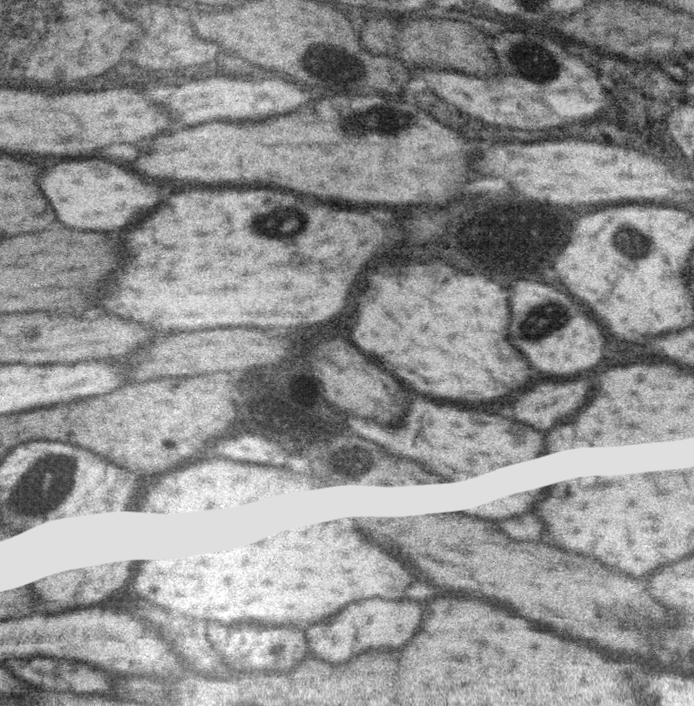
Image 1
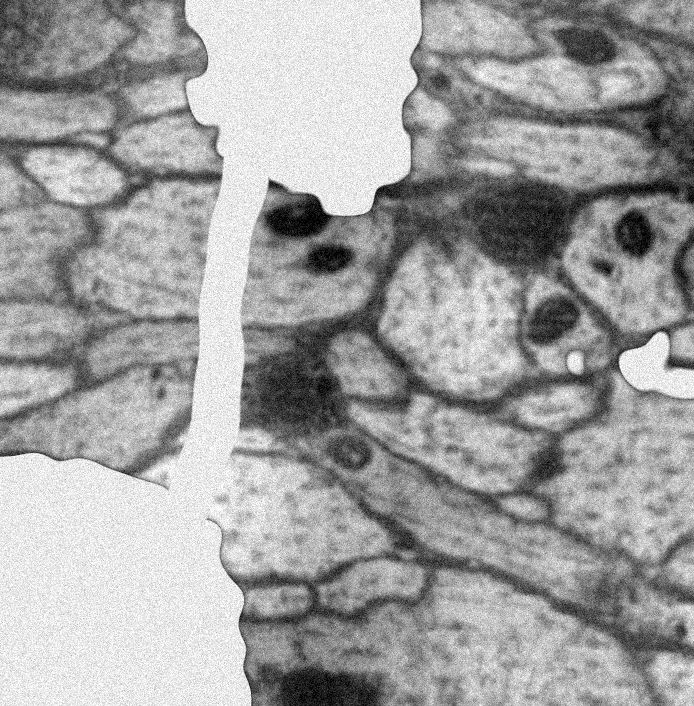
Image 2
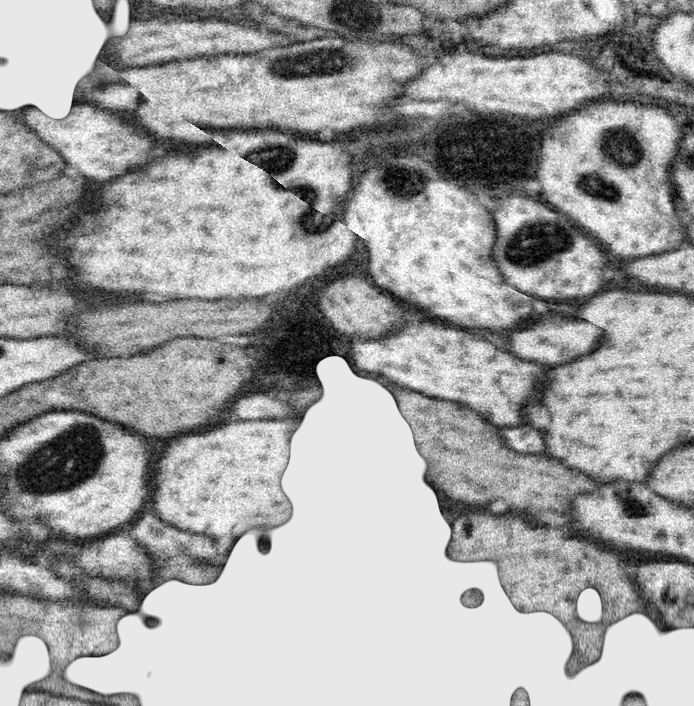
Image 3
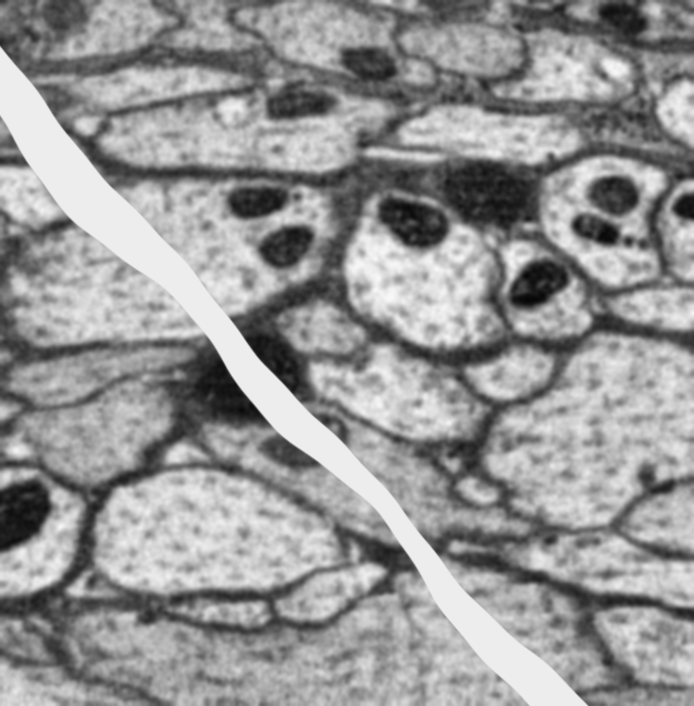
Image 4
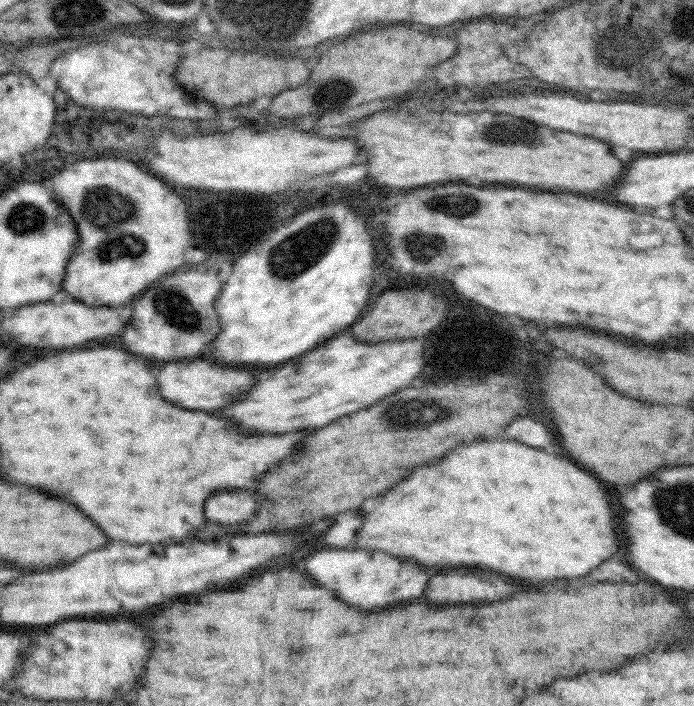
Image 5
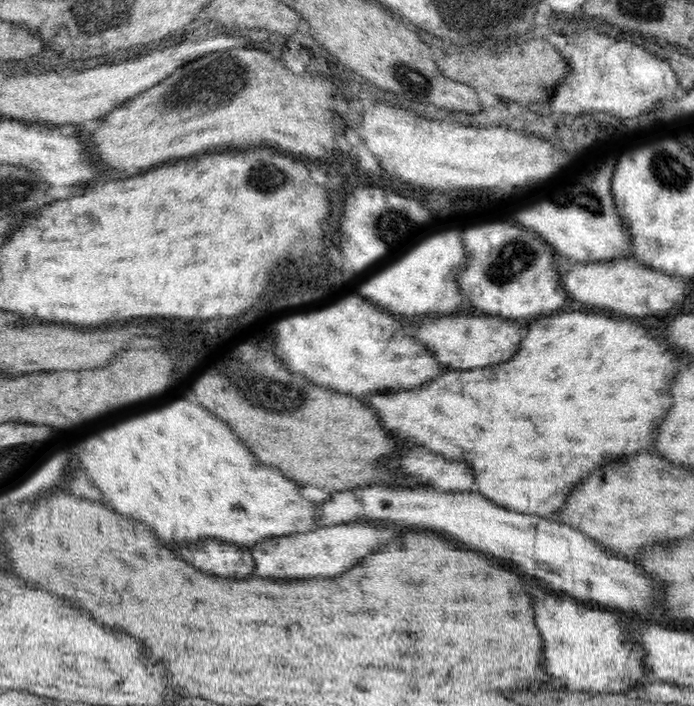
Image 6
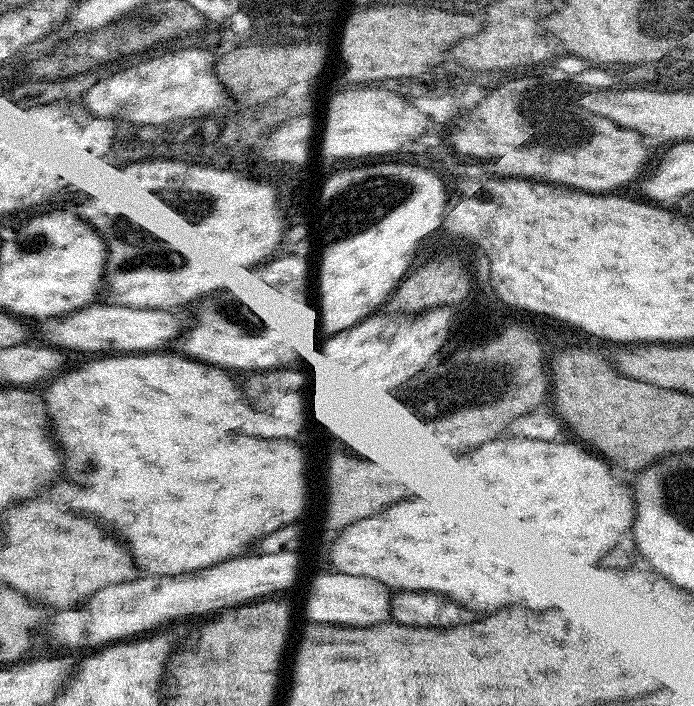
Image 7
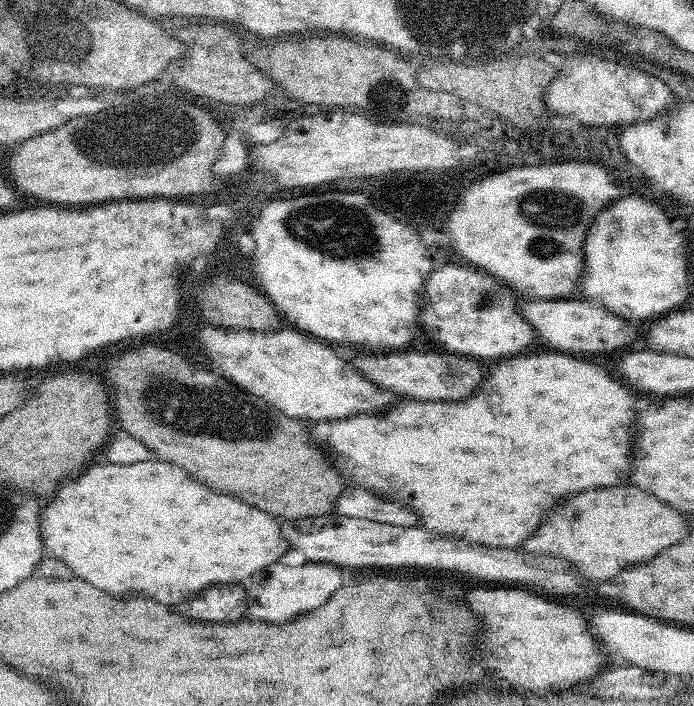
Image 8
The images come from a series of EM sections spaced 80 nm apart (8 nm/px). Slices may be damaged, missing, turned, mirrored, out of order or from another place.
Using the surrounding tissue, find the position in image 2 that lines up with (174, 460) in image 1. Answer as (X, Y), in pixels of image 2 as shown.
(150, 458)

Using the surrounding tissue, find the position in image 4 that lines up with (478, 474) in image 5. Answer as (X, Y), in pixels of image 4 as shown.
(221, 504)

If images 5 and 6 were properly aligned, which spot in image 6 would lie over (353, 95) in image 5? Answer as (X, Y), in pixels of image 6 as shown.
(382, 68)

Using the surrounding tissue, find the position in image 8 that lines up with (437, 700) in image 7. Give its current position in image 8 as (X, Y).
(219, 694)

